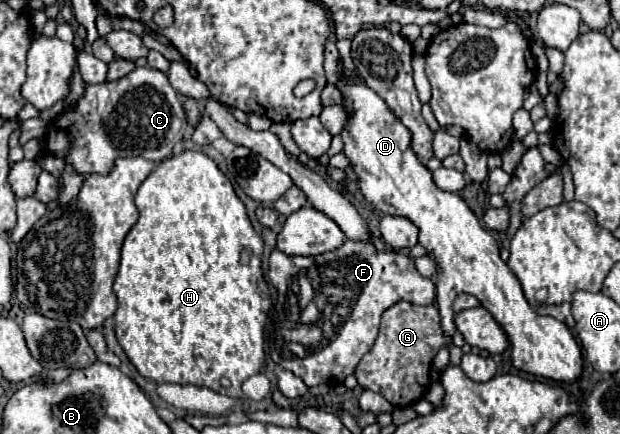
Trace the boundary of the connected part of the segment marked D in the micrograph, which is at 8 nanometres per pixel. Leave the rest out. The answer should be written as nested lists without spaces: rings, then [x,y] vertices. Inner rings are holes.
[[[339,61],[339,73],[341,77],[337,81],[337,89],[343,95],[343,109],[353,111],[353,117],[341,131],[345,145],[343,153],[359,177],[363,197],[375,209],[385,215],[407,217],[417,225],[419,243],[425,247],[429,257],[435,257],[439,267],[435,289],[443,329],[445,315],[449,315],[449,305],[453,305],[453,289],[457,293],[469,293],[477,297],[485,309],[489,309],[507,333],[515,367],[525,373],[573,383],[581,375],[583,357],[567,325],[555,317],[535,313],[523,295],[519,279],[501,259],[495,237],[479,225],[475,213],[459,195],[447,193],[433,183],[431,171],[411,149],[411,131],[359,77],[345,77],[343,61]]]

